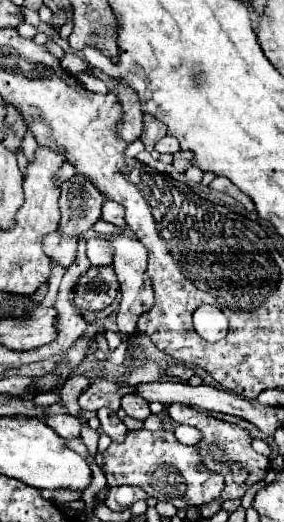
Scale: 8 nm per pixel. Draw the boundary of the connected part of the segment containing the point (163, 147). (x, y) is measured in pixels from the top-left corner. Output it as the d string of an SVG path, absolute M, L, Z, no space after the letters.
M163 136L163 138L155 144L155 150L157 150L157 152L175 154L175 152L179 152L179 142L177 142L173 136Z

